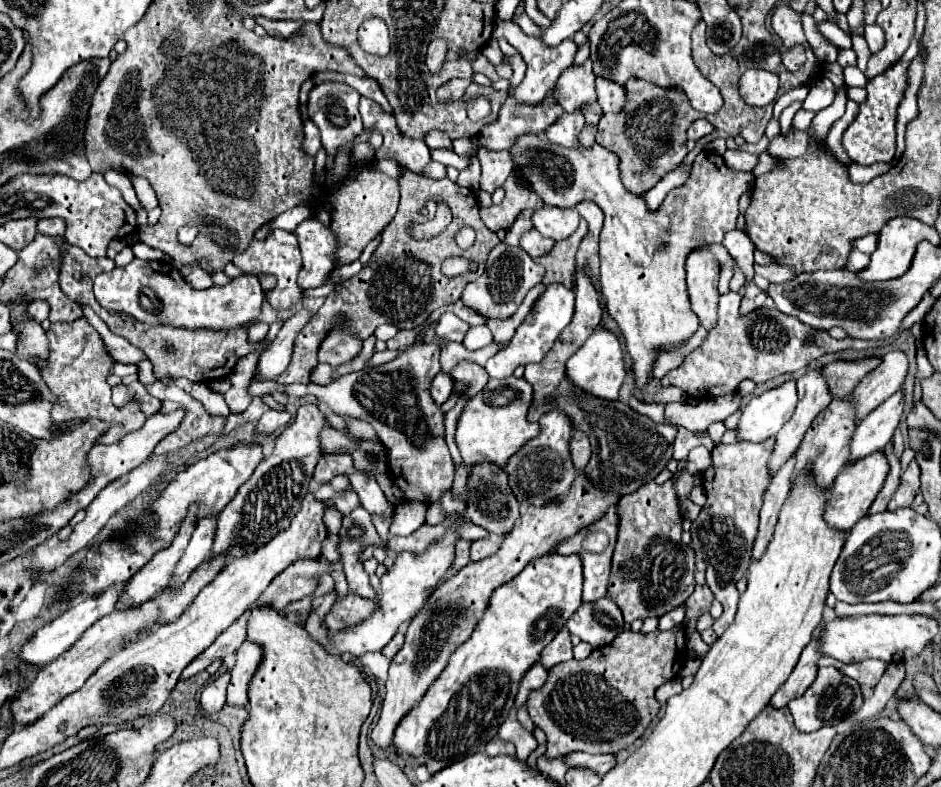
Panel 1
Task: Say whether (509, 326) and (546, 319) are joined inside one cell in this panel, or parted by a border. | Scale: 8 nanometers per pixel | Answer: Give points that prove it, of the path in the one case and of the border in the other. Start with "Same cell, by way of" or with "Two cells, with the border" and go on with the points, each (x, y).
Two cells, with the border (499, 350), (508, 348), (517, 328), (527, 317), (529, 310), (536, 302), (536, 297), (539, 297), (540, 293), (544, 292), (545, 286)

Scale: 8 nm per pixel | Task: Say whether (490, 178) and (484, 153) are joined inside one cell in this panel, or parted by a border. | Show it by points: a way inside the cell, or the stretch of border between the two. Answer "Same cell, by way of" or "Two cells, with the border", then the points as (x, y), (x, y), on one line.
Same cell, by way of (489, 166)

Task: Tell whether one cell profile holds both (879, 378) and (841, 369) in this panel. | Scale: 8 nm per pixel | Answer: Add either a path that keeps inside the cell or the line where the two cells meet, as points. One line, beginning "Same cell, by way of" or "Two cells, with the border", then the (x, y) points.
Two cells, with the border (849, 398), (852, 394), (852, 389), (855, 389), (869, 372), (872, 372), (881, 364), (882, 357)

